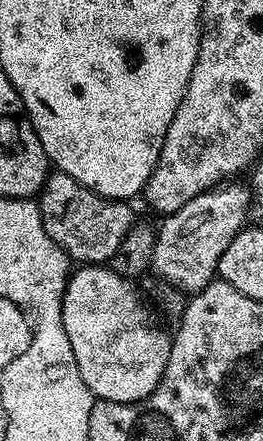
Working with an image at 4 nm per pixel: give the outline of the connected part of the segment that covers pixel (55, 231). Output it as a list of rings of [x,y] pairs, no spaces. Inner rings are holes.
[[[54,172],[47,177],[46,185],[40,191],[40,197],[37,199],[38,209],[42,212],[42,227],[48,232],[48,236],[62,251],[67,259],[73,260],[78,264],[106,264],[114,257],[115,252],[120,248],[124,236],[136,221],[136,215],[129,201],[111,200],[102,198],[96,192],[84,188],[72,176],[61,172]]]

